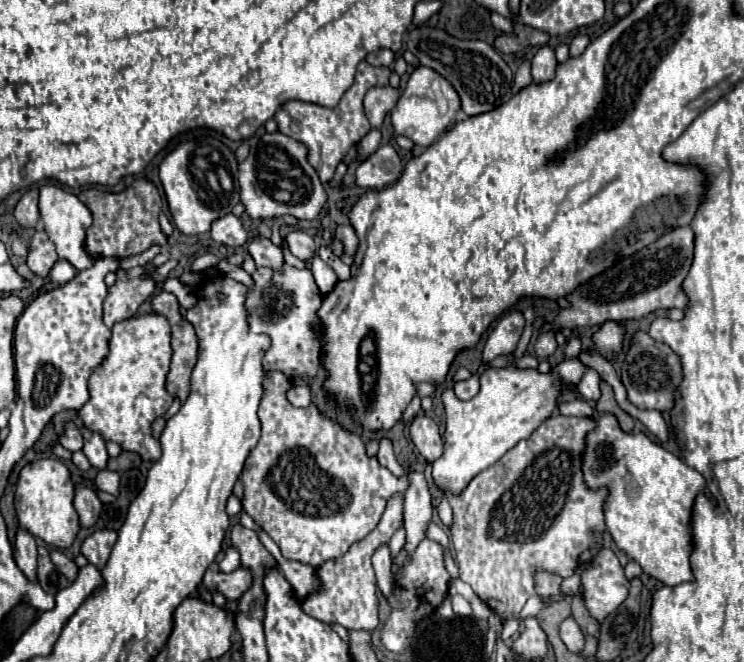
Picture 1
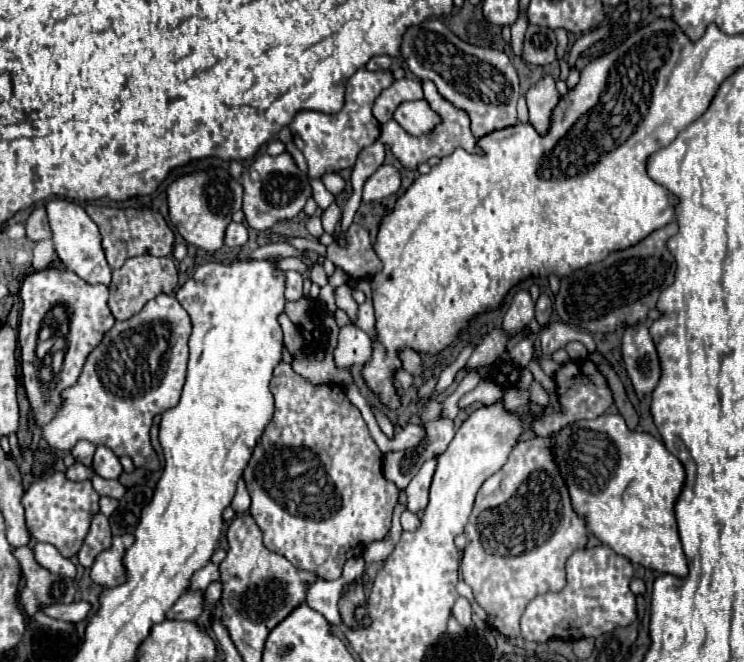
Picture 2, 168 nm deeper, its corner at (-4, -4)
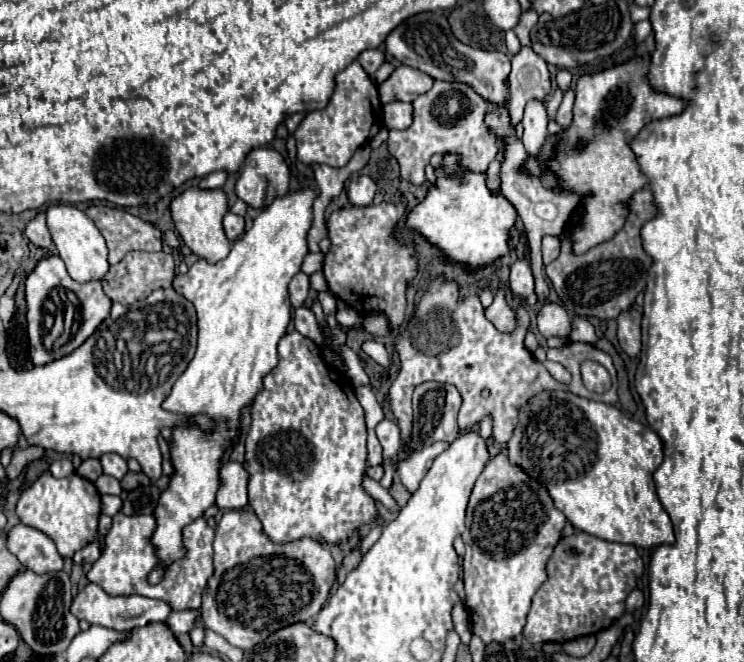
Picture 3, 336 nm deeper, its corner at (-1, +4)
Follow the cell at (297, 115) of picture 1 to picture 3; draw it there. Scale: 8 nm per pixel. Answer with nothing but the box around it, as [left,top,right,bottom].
[294,61,382,167]

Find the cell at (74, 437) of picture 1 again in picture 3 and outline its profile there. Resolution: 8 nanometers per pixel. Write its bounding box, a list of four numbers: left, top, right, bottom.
[78,459,102,481]

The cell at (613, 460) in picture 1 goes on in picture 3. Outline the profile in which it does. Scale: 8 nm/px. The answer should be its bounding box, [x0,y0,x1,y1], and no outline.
[506,391,674,547]

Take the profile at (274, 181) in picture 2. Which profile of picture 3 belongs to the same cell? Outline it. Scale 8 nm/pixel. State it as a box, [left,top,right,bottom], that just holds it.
[236,149,290,209]

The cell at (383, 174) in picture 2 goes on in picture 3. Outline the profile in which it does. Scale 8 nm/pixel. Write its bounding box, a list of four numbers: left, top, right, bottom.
[346,175,376,207]

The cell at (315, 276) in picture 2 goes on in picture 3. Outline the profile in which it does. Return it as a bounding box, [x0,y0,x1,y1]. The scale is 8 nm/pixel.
[317,292,336,315]

